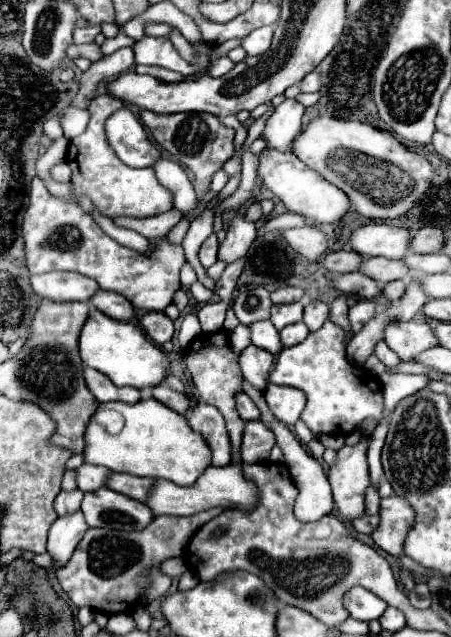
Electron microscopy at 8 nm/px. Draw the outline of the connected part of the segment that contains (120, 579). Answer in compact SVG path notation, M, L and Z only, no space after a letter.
M213 508L207 512L199 512L189 518L177 518L177 516L157 516L149 528L141 532L119 532L109 528L89 528L85 538L79 542L77 550L73 552L71 560L57 570L57 580L71 598L73 604L81 598L91 600L91 608L101 608L101 612L109 614L121 614L127 612L131 606L125 602L125 598L139 596L145 586L147 570L155 570L161 566L161 562L181 556L185 552L185 546L189 538L211 518L221 514L221 508Z

